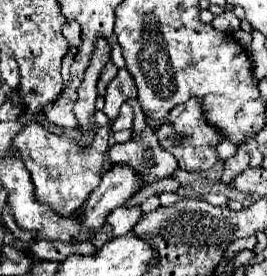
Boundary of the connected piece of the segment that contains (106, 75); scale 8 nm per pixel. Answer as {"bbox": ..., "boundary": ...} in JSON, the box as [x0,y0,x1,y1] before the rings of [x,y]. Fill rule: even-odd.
{"bbox":[99,62,117,96],"boundary":[[[109,62],[109,66],[105,66],[105,70],[101,72],[101,78],[99,78],[99,96],[105,96],[105,90],[107,90],[107,84],[117,76],[117,66],[113,62]]]}

